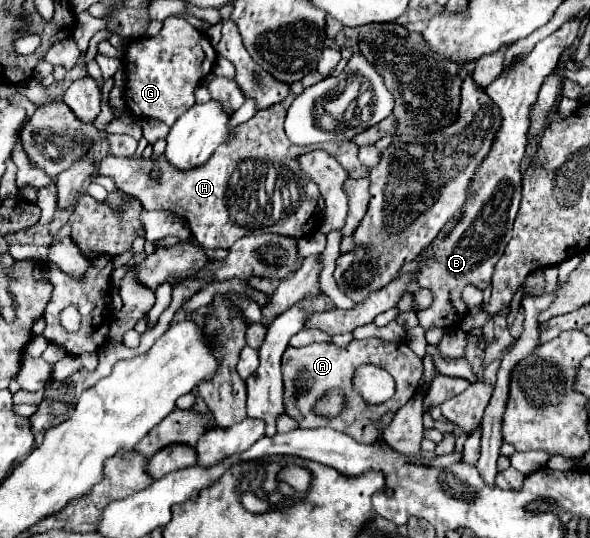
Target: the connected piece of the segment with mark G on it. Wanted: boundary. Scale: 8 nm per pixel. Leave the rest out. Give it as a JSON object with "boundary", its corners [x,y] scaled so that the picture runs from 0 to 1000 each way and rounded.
{"boundary":[[[281,33],[268,67],[254,67],[254,71],[241,67],[241,71],[220,74],[214,93],[210,93],[210,119],[214,119],[214,138],[217,138],[214,164],[210,164],[210,182],[214,182],[220,212],[231,216],[231,219],[275,223],[278,230],[292,234],[295,223],[302,216],[308,216],[308,208],[315,208],[322,197],[329,197],[329,164],[346,145],[342,115],[349,112],[349,138],[353,138],[363,123],[366,104],[369,100],[359,89],[359,82],[353,78],[353,71],[346,63],[339,63],[332,52],[325,52],[308,33]]]}

